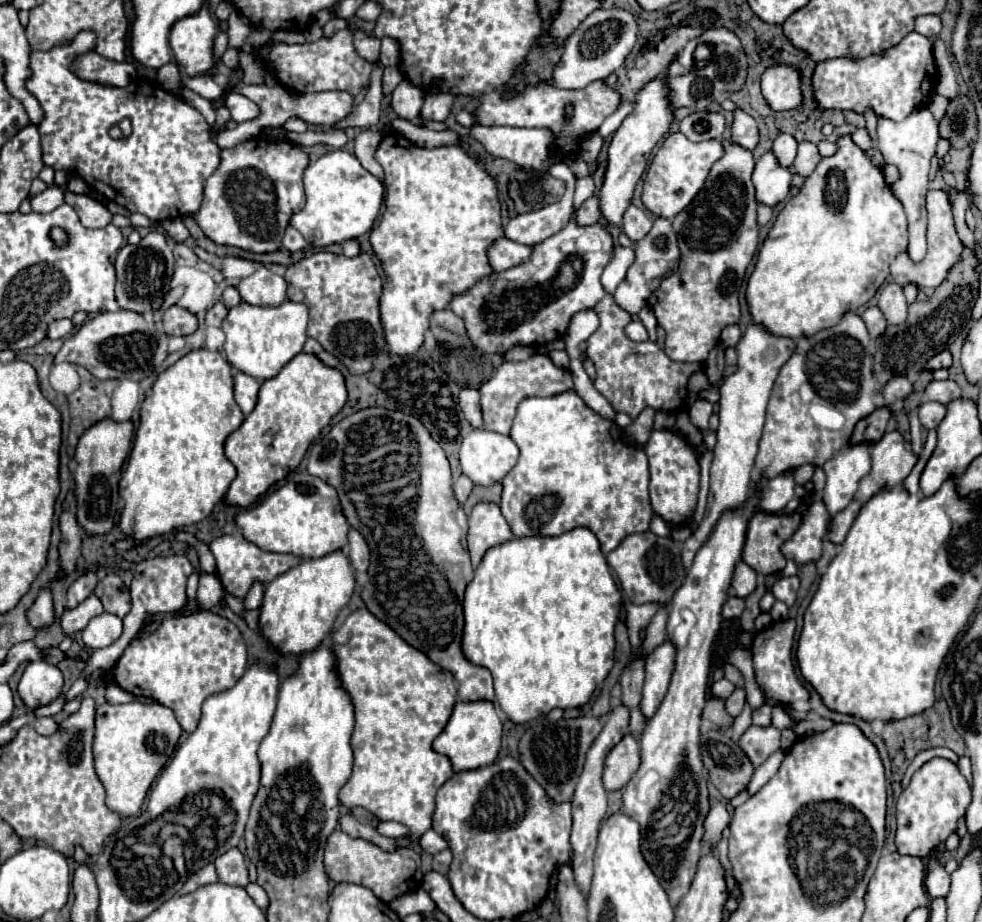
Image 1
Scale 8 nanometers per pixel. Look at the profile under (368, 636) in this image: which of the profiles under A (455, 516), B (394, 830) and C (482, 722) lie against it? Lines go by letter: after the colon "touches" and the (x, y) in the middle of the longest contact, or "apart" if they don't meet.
A: touches (414, 647)
B: touches (401, 823)
C: touches (438, 735)

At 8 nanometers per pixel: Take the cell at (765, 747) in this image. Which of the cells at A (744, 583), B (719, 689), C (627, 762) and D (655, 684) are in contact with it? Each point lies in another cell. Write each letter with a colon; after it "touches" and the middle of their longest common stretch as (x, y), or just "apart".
A: apart
B: apart
C: apart
D: apart

